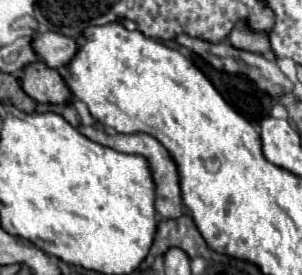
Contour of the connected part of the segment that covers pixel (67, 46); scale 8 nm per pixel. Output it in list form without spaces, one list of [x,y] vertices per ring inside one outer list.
[[[47,32],[39,34],[33,42],[35,52],[41,56],[41,60],[49,68],[63,68],[67,66],[75,56],[77,56],[77,46],[79,42],[73,38],[67,38],[57,32]]]

